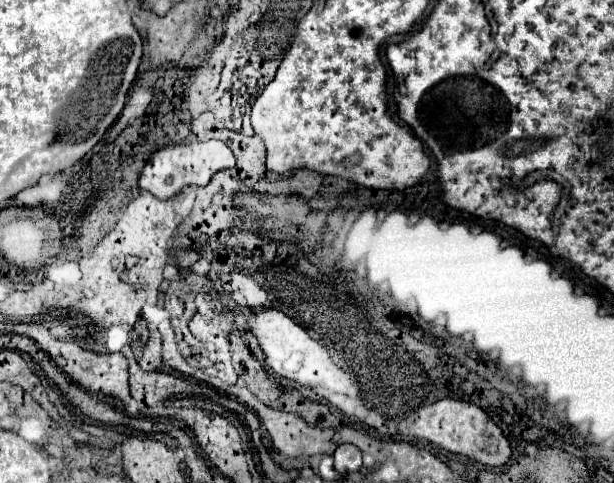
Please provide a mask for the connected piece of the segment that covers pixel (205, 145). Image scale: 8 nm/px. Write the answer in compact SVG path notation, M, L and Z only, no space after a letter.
M203 141L203 143L191 143L191 145L175 145L159 149L145 165L141 177L139 177L139 189L149 191L157 199L169 199L177 193L181 193L187 185L207 185L215 171L223 167L235 167L235 157L227 143L223 141Z

